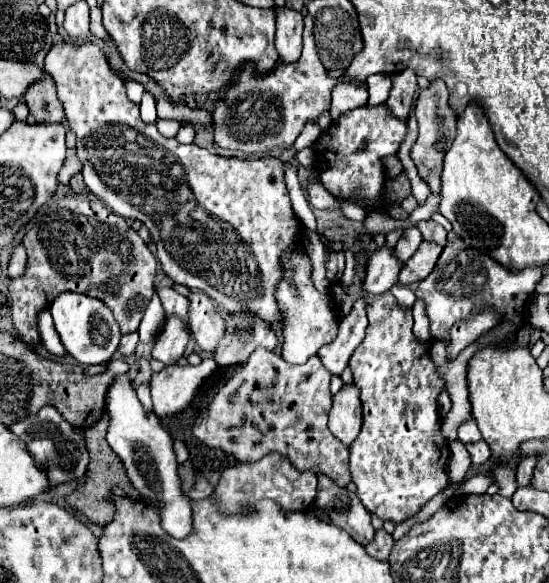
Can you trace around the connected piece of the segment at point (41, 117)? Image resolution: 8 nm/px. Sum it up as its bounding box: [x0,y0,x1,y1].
[24,80,64,124]

